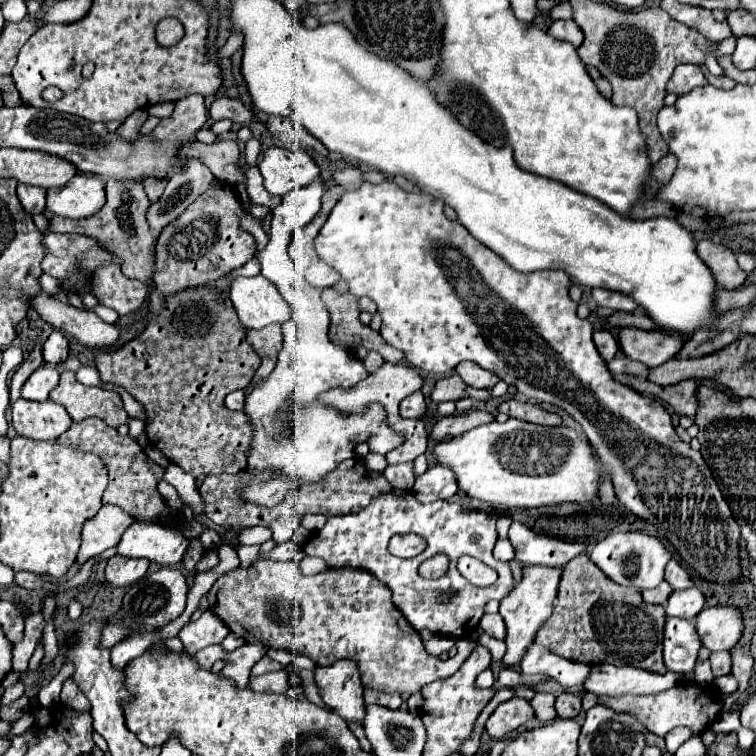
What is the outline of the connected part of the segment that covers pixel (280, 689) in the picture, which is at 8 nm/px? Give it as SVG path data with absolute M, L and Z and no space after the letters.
M285 670L269 672L265 676L251 678L251 688L255 692L263 692L263 694L285 694L289 686L291 686L289 684L289 674Z

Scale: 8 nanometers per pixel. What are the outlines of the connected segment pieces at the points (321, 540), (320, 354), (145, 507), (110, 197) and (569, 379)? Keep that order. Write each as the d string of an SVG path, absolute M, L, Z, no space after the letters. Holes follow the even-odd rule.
M393 490L389 496L373 500L369 508L357 514L331 516L321 530L311 534L309 542L305 544L305 554L323 558L329 568L361 568L371 572L391 588L395 606L403 612L413 628L427 628L433 634L453 636L455 640L459 640L471 636L489 600L503 600L511 592L509 564L495 560L491 554L497 542L495 522L497 516L483 510L463 510L459 504L449 500L421 504L409 490ZM393 532L415 532L427 540L427 548L411 560L397 558L387 550ZM439 552L449 556L449 572L437 580L421 578L417 574L419 564ZM463 554L479 558L481 562L497 570L497 582L487 588L469 584L457 570L457 560Z
M317 178L309 188L297 188L289 192L283 202L273 210L271 220L271 236L267 246L257 252L257 260L261 264L261 274L269 278L283 298L287 300L291 308L289 322L283 324L285 332L285 344L279 352L275 370L261 380L251 394L247 394L245 400L245 412L251 416L255 434L253 434L253 448L247 456L247 470L249 472L261 472L263 468L275 468L283 470L287 474L285 478L273 478L273 480L253 480L247 488L243 498L249 502L273 506L283 500L283 496L289 494L291 488L297 488L297 484L303 482L317 482L323 474L337 468L337 460L353 456L353 442L369 442L371 452L387 454L397 444L401 444L401 436L397 436L385 418L385 412L379 404L373 404L363 414L349 414L339 416L337 410L327 408L317 402L317 396L329 388L345 386L351 388L357 382L361 382L367 376L367 370L361 360L357 360L351 352L331 344L327 332L329 332L329 312L325 304L321 302L321 290L313 288L305 278L297 278L295 264L289 254L289 244L293 238L293 232L299 228L305 228L319 212L321 204L319 198L323 196L323 184L321 178ZM295 400L293 408L297 410L297 416L291 416L291 410L281 412L287 402Z
M85 418L83 422L71 424L71 428L67 432L63 432L63 436L59 436L55 442L73 446L79 452L91 452L91 454L101 456L101 460L107 466L107 476L109 476L109 488L103 494L103 504L119 506L135 520L157 522L157 524L163 524L169 528L177 528L181 518L175 516L175 512L169 508L167 500L157 492L157 482L163 478L165 468L155 464L143 452L143 448L137 444L137 440L133 440L131 436L119 436L117 428L107 426L99 418Z
M107 180L107 202L97 212L97 216L83 218L83 220L71 220L55 216L51 220L51 232L77 232L85 236L97 238L119 262L123 268L123 274L127 278L141 280L145 286L155 288L153 274L155 274L155 236L149 230L149 224L145 220L145 212L149 208L149 198L143 190L143 184L139 180Z
M385 180L381 184L371 184L371 182L365 182L359 190L353 190L353 192L345 192L341 196L341 200L337 202L337 206L331 210L327 222L323 224L319 236L315 238L315 250L319 254L319 258L329 264L331 268L335 268L341 278L349 284L349 292L355 294L357 298L361 296L367 296L371 298L377 308L379 308L379 314L383 318L383 326L381 326L381 336L385 338L385 342L397 350L403 352L403 358L415 366L415 368L421 368L425 372L433 372L433 374L449 374L455 370L455 366L463 360L471 360L475 364L479 364L481 368L497 374L501 380L505 380L509 386L517 388L521 394L525 394L529 400L535 400L535 402L549 402L557 408L565 408L583 428L585 436L589 438L589 442L597 448L597 454L601 456L601 462L603 466L609 468L609 474L613 478L613 486L615 486L615 494L619 498L619 502L629 510L633 512L635 516L639 516L641 520L649 522L651 526L657 528L657 532L667 538L673 548L677 550L677 554L681 556L681 560L685 560L703 580L707 582L713 582L713 584L721 584L721 586L729 586L729 580L741 580L743 576L743 568L741 568L741 558L739 558L739 538L741 538L741 532L739 532L739 524L727 504L727 500L723 498L713 474L711 474L711 468L705 464L701 452L693 450L689 444L681 442L681 438L677 436L675 432L675 426L671 422L671 414L667 412L667 408L663 406L661 400L655 400L651 396L643 396L635 390L631 390L629 386L623 386L619 382L613 380L613 376L609 374L609 370L605 368L605 360L599 356L593 340L591 340L591 334L593 334L593 326L589 324L589 320L581 320L577 318L577 304L569 298L569 284L571 284L571 278L561 272L561 270L541 270L541 272L529 272L529 274L523 274L523 272L517 272L513 270L501 256L497 256L495 252L491 252L487 246L483 246L479 240L475 240L467 230L465 226L461 226L459 222L451 222L447 220L447 216L443 214L443 200L439 198L433 198L429 194L409 194L405 190L401 190L399 186L393 184L393 180Z

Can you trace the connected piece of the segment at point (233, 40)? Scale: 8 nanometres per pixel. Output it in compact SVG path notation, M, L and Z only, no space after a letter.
M233 34L233 36L229 36L227 44L217 52L217 56L219 56L219 58L229 58L235 50L239 50L239 46L241 46L241 36Z

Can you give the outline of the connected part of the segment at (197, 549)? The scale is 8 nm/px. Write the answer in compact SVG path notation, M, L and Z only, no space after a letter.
M192 538L189 540L190 546L183 558L185 567L194 573L196 564L201 560L204 554L204 548L199 538Z

